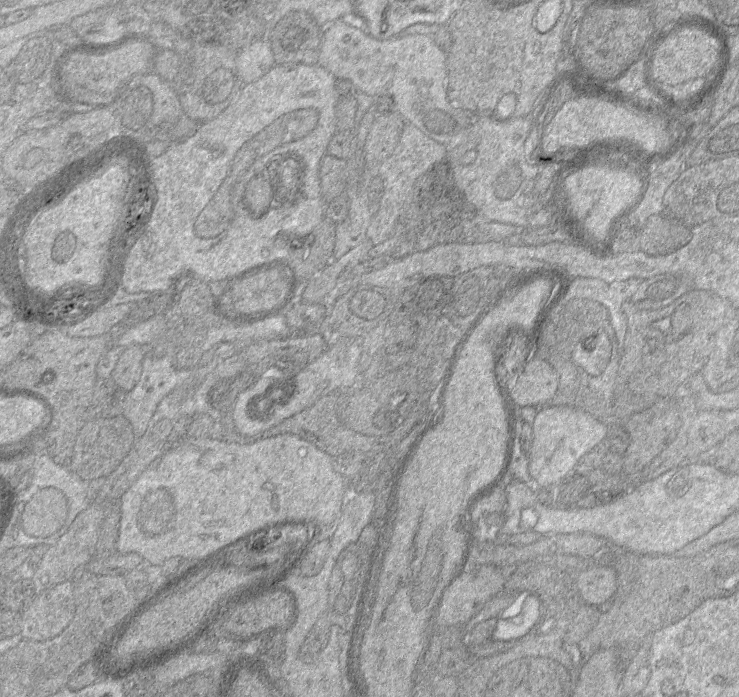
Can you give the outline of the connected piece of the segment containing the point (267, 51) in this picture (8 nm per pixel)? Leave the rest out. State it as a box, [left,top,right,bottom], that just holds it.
[236,39,275,84]

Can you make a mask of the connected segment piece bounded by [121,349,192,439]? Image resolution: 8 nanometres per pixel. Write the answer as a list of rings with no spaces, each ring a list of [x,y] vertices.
[[[146,349],[140,379],[132,390],[126,392],[121,414],[130,422],[136,439],[145,433],[148,423],[161,400],[187,381],[191,373],[192,369],[179,369],[176,367],[175,354],[156,357],[147,352]]]

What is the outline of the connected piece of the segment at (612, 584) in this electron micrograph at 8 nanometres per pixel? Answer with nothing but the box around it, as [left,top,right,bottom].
[574,563,617,607]

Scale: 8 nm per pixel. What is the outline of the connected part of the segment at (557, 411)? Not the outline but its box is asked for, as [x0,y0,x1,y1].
[529,406,609,487]

